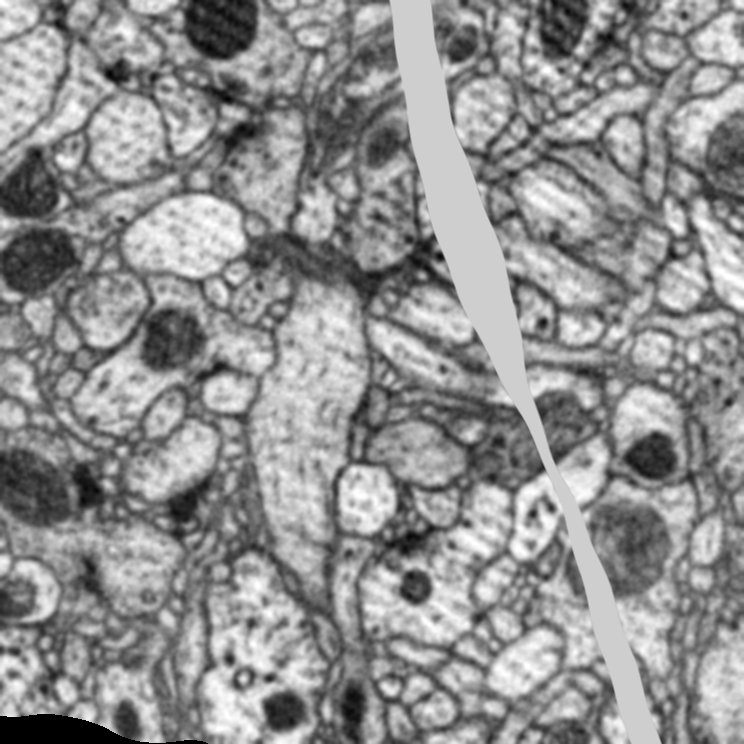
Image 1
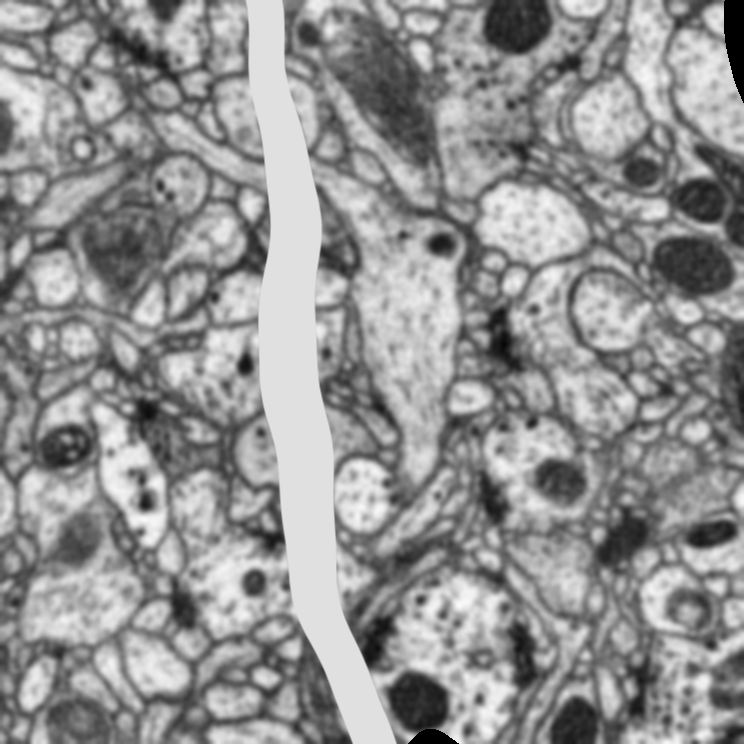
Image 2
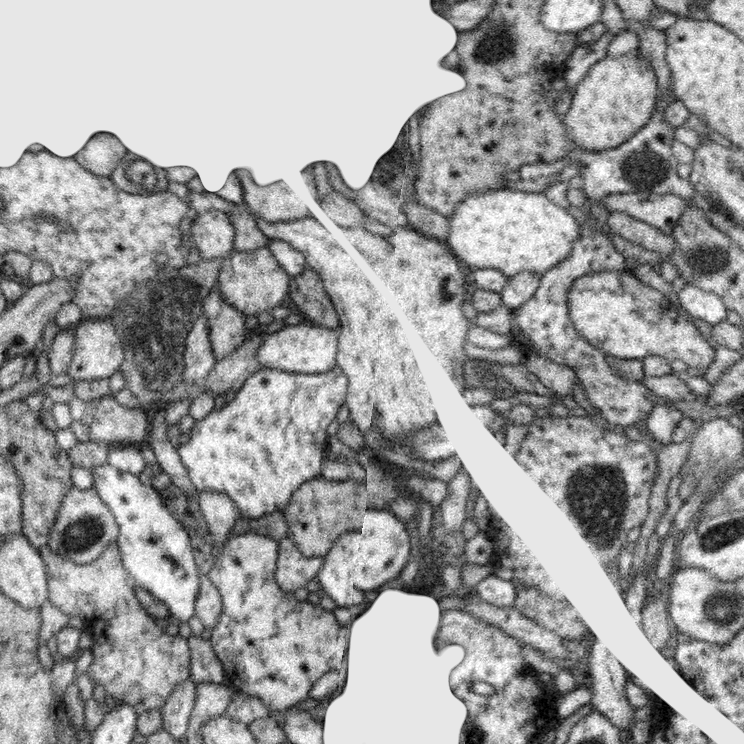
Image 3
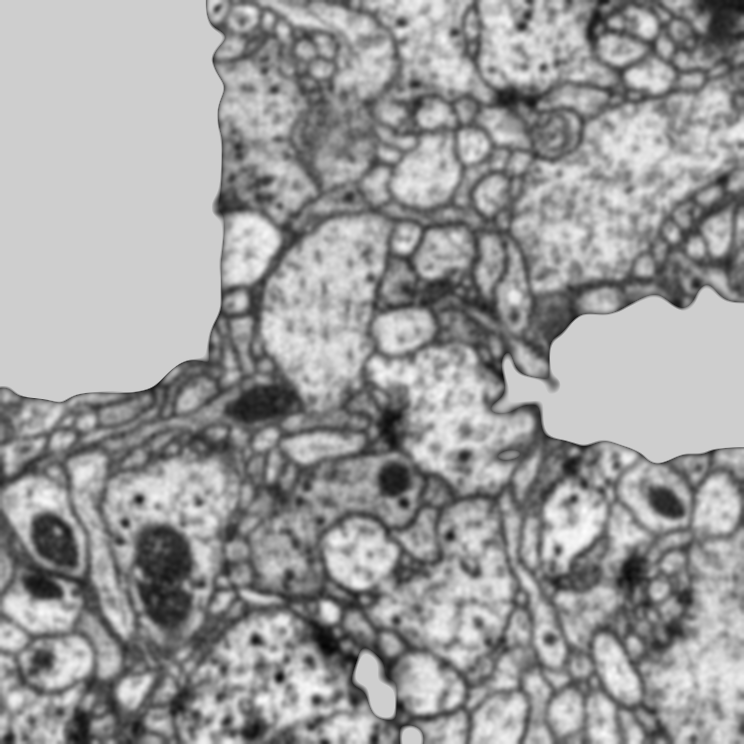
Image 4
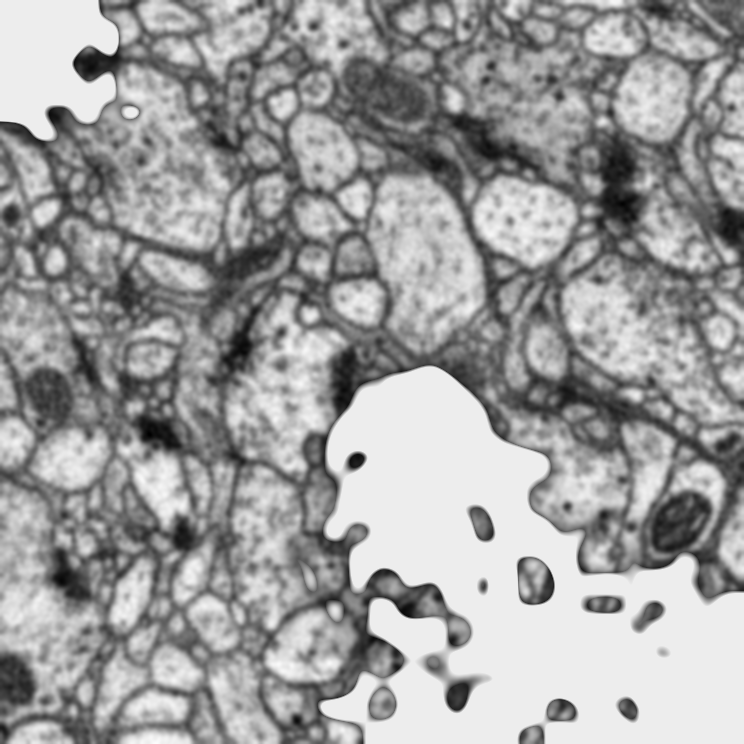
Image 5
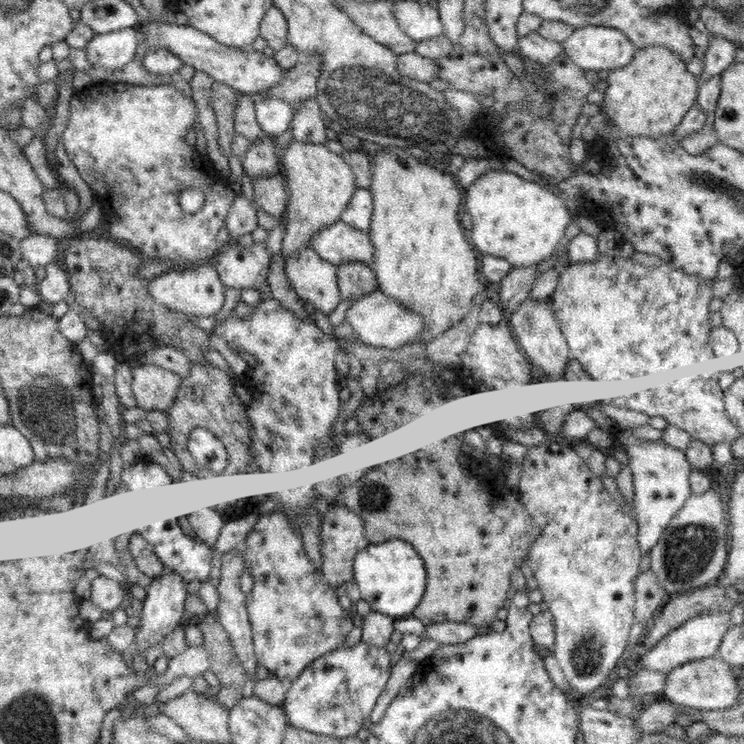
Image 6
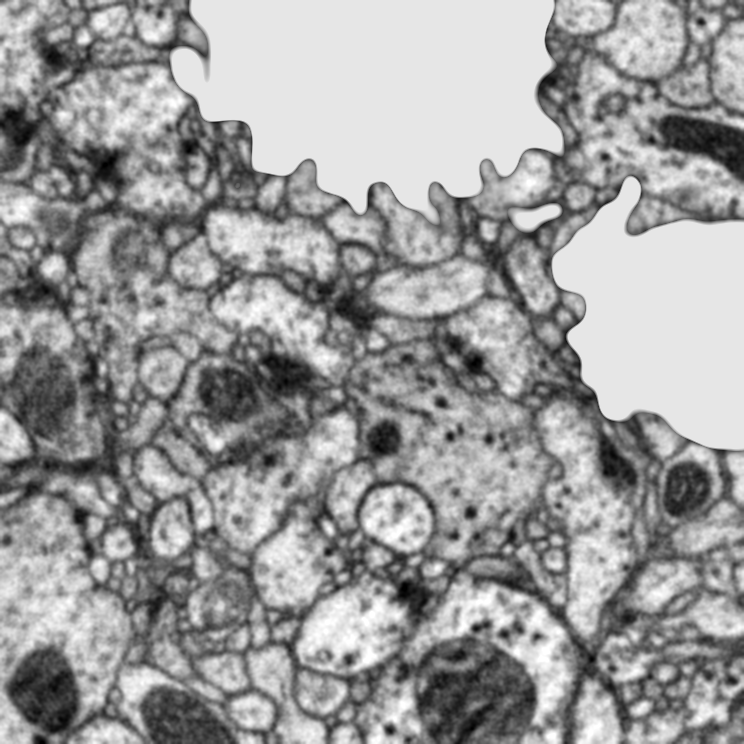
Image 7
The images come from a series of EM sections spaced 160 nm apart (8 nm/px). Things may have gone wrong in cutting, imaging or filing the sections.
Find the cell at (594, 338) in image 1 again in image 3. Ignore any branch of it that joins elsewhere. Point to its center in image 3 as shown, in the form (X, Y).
(200, 359)

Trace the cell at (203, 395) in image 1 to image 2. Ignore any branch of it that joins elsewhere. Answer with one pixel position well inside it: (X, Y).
(465, 398)

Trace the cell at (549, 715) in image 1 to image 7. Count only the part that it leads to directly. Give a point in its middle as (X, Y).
(231, 672)

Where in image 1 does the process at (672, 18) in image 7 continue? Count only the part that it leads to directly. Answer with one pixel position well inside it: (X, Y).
(127, 146)

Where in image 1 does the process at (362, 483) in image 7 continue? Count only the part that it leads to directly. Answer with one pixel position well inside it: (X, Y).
(441, 508)

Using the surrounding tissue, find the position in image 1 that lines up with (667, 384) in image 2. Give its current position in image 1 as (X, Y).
(40, 380)

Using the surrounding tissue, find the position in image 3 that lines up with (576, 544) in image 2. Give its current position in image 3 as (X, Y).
(611, 547)

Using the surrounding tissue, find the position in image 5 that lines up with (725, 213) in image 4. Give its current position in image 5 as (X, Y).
(22, 168)

